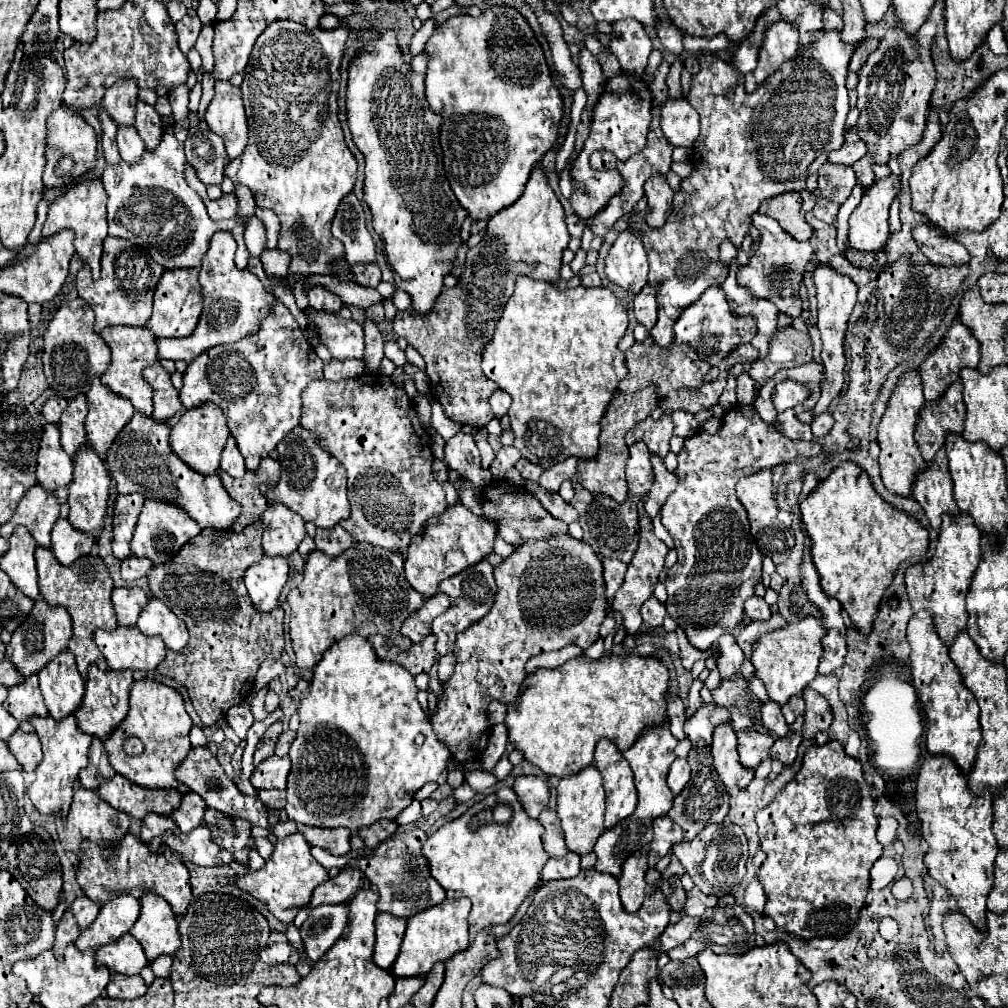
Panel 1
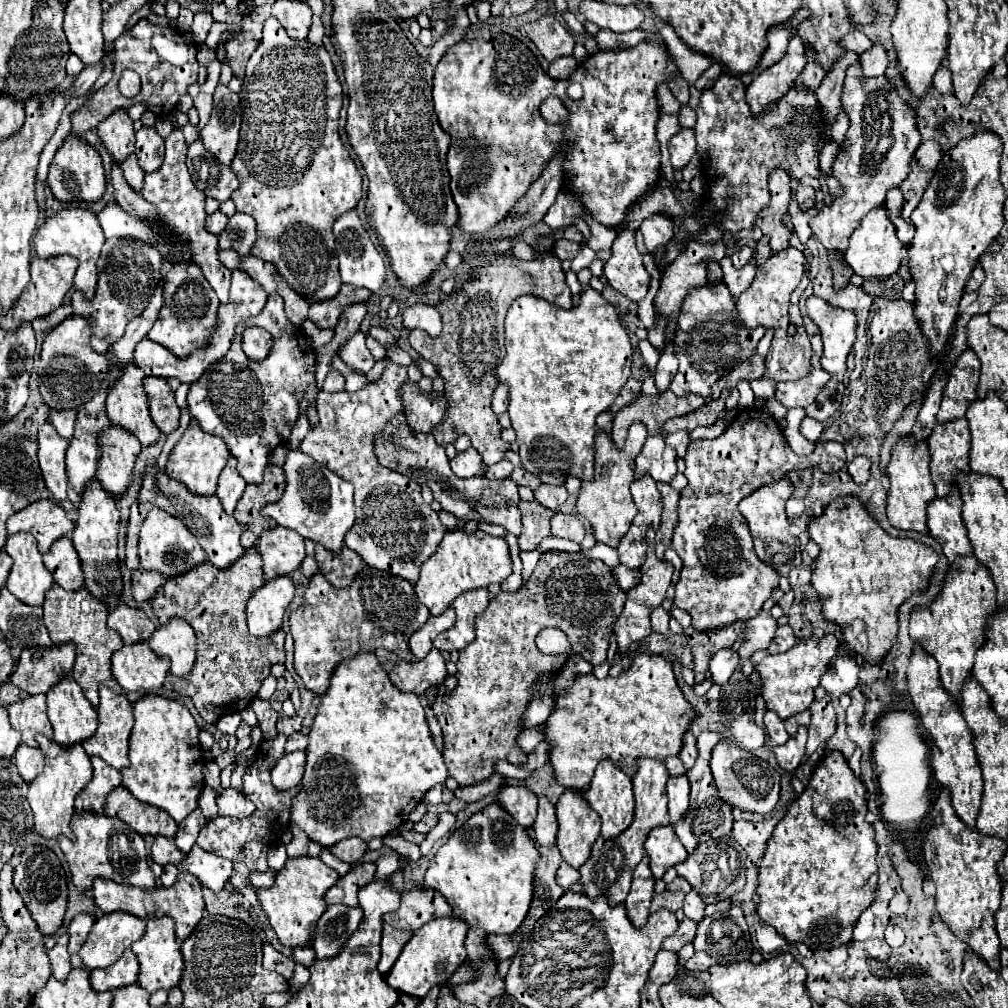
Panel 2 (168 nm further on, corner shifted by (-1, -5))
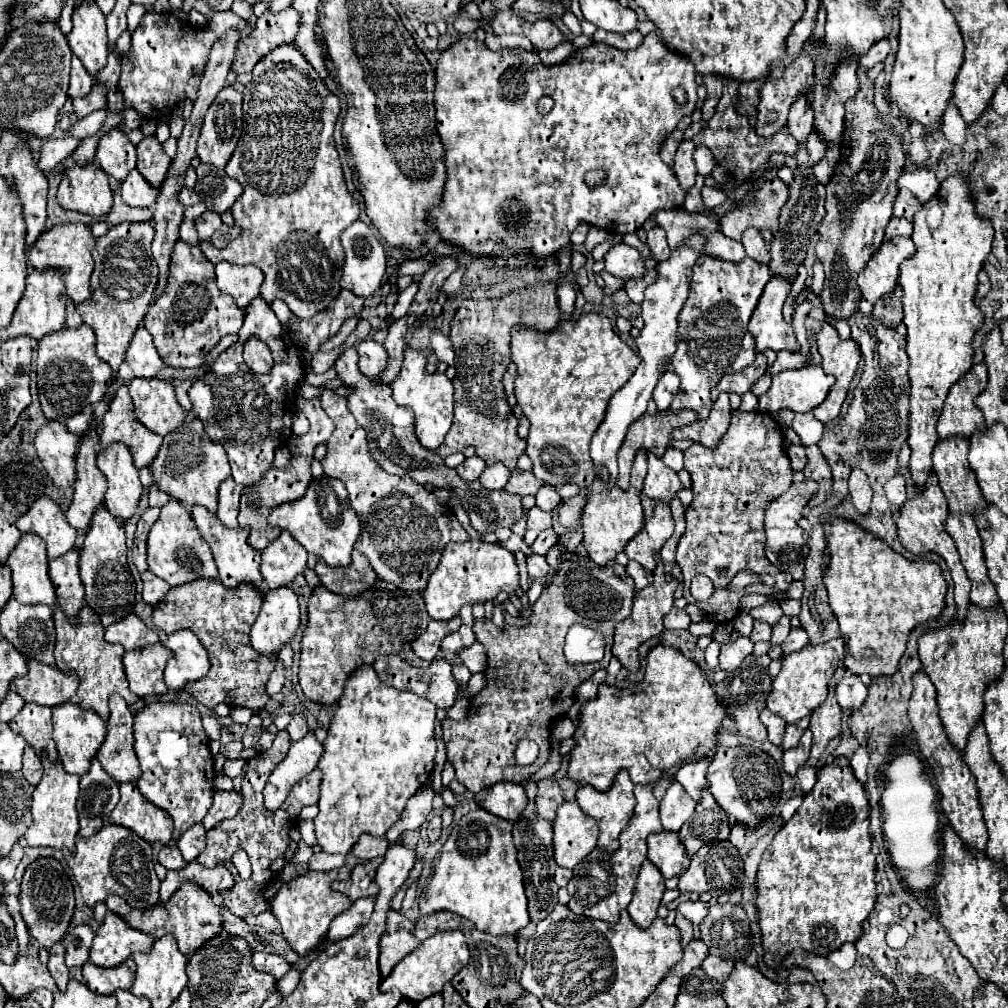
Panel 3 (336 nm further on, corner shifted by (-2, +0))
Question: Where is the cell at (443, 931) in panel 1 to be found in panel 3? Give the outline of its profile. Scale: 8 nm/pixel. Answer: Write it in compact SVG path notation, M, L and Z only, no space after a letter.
M437 932L429 940L421 942L409 956L405 956L395 970L381 982L381 992L397 988L405 1000L421 1002L433 994L441 994L443 986L453 980L453 976L465 968L469 962L469 948L463 932Z

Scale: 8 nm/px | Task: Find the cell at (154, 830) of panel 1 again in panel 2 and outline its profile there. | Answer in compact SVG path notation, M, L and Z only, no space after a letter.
M154 837L150 855L152 855L152 859L154 859L156 863L160 863L162 867L168 865L168 863L180 863L182 857L186 857L184 853L178 851L178 847L174 845L174 839L172 839L172 837Z

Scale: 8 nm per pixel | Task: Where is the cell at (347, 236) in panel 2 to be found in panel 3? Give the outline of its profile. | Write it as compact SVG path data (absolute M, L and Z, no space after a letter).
M357 220L341 234L341 244L347 254L345 266L343 266L343 276L341 276L341 288L353 292L359 298L369 298L371 294L375 294L379 290L383 276L385 276L385 266L387 266L385 250L381 246L381 242L377 240L375 230L367 224L363 224L361 220Z

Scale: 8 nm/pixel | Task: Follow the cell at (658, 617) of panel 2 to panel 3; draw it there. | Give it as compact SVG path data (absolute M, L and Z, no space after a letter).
M673 608L673 610L665 616L665 628L667 628L667 630L675 630L675 628L687 630L689 624L691 624L691 618L687 616L685 610L677 610L677 608Z

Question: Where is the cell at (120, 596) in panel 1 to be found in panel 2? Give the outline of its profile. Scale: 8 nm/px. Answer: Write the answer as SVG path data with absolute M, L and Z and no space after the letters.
M120 603L108 613L108 627L118 631L126 645L148 641L154 631L154 623L150 621L150 617L142 609L130 607L126 603Z

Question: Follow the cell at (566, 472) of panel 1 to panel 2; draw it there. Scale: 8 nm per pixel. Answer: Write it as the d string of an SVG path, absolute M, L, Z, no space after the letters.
M542 483L534 491L534 495L536 495L538 503L542 503L544 507L548 507L552 511L556 511L568 499L568 491L566 491L564 485L546 485L546 483Z

